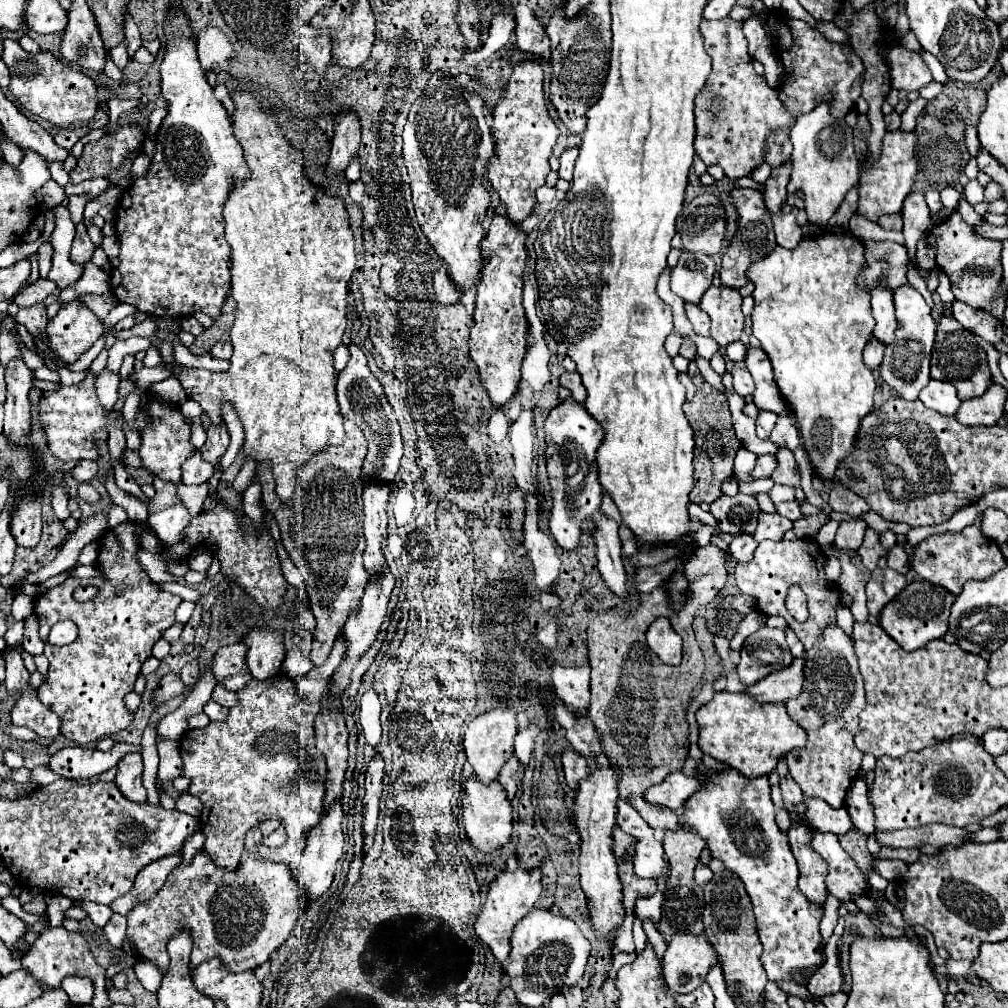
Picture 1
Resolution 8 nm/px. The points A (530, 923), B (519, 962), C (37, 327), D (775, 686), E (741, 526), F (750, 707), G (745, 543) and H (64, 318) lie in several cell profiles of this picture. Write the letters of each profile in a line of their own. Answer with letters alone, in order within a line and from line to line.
A B
C
D
E
F
G
H

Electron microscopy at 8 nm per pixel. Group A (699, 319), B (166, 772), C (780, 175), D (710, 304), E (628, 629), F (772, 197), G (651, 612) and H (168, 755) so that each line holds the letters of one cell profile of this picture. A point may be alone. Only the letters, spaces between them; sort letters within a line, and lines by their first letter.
A
B H
C F
D
E G

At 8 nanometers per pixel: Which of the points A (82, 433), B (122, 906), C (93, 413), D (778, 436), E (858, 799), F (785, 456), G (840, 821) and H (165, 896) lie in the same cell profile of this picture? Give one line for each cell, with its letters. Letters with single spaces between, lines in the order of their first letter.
A C
B
D
E
F
G
H

